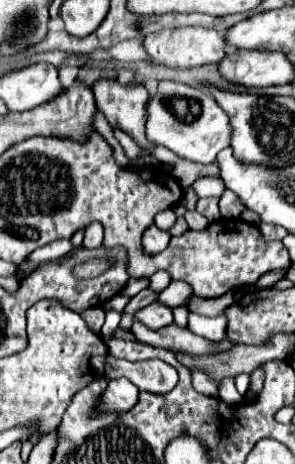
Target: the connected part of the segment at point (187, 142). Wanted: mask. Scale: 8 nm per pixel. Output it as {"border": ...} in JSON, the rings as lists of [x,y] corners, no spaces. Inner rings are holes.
{"border":[[[164,80],[158,84],[158,92],[152,94],[148,102],[148,122],[146,122],[146,136],[150,142],[170,148],[180,158],[212,164],[220,150],[230,146],[230,118],[226,112],[210,98],[210,94],[190,88],[180,82]]]}

